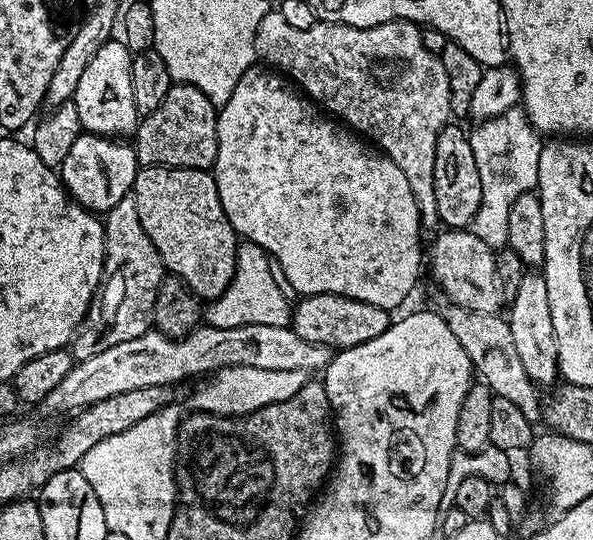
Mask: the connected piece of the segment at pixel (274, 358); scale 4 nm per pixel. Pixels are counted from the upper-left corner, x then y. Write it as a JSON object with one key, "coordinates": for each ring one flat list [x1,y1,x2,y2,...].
{"coordinates":[[197,325,190,334,184,335,181,339,169,339,160,331,149,329,142,337,134,337,134,341,122,341,105,352,75,362,68,375,35,405,34,411,44,419,64,414,67,416,119,393,146,389,149,385,172,387,183,379,192,379,206,371,215,373,223,367,323,373,328,368,333,354,333,348,314,345,314,341,305,341,288,325]]}

